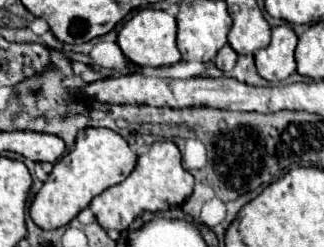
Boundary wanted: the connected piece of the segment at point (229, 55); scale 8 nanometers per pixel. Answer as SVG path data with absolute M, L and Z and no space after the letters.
M225 44L225 46L217 52L217 56L215 56L215 60L213 60L213 64L215 64L219 70L223 70L223 72L233 70L235 62L237 62L237 54L235 54L235 50L233 50L229 44Z

